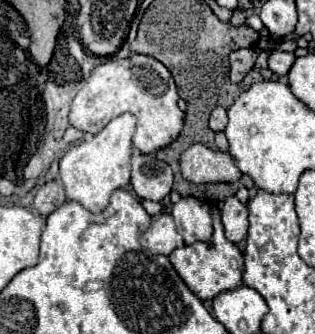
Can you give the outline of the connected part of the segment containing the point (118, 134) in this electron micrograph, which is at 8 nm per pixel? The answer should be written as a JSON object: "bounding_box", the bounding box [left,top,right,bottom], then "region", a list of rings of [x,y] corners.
{"bounding_box":[59,113,135,213],"region":[[[123,113],[115,117],[101,133],[93,135],[91,141],[83,141],[71,147],[59,163],[59,175],[67,199],[81,203],[91,213],[101,213],[109,203],[109,195],[115,189],[123,189],[129,183],[133,133],[135,133],[135,117],[131,117],[131,113]]]}

